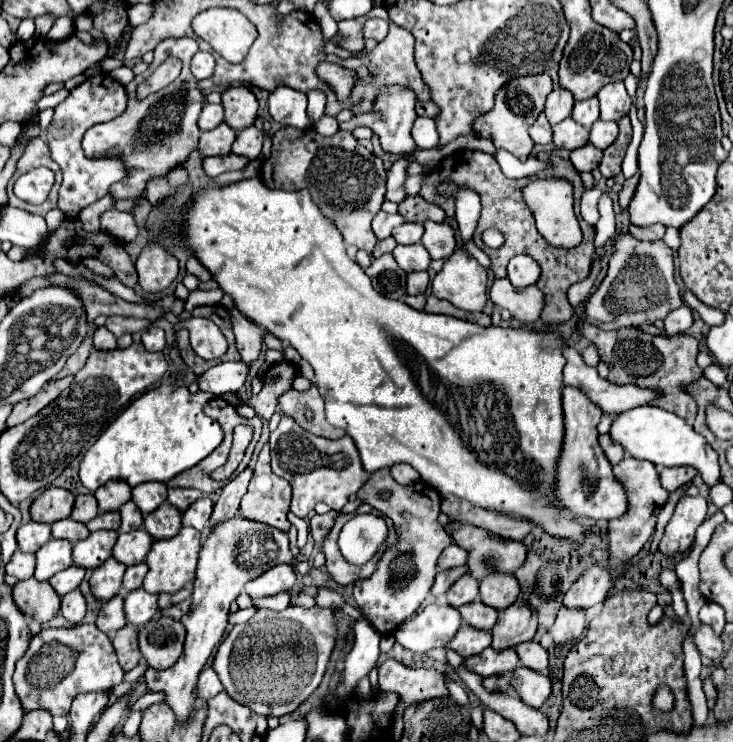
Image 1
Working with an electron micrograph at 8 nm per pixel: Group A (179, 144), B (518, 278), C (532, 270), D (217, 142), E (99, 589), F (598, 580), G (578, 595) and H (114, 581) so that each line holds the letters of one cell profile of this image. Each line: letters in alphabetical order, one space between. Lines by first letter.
A
B C
D
E H
F G

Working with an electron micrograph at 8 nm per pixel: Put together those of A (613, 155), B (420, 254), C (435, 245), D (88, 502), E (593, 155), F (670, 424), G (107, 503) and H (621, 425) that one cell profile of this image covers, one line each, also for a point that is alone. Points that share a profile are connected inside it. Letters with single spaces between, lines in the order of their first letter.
A
B
C
D
E
F H
G

